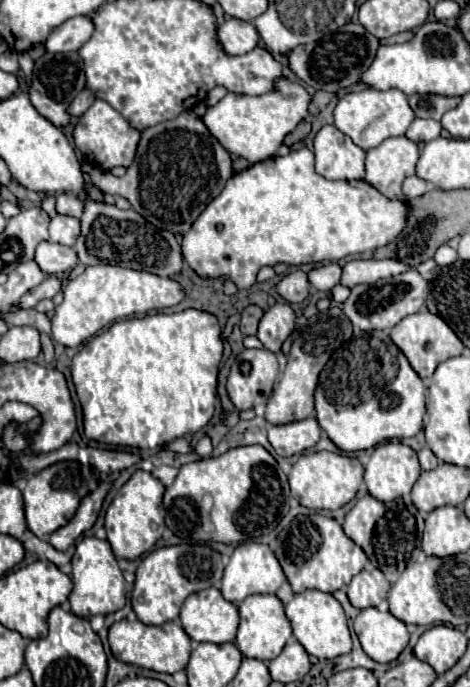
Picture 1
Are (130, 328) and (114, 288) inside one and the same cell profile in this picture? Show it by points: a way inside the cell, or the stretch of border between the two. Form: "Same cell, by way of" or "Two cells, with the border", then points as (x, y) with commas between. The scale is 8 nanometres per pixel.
Two cells, with the border (80, 349), (83, 343), (86, 343), (90, 338), (93, 338), (118, 320), (138, 315), (148, 315), (149, 313), (155, 313), (155, 311), (171, 310)

